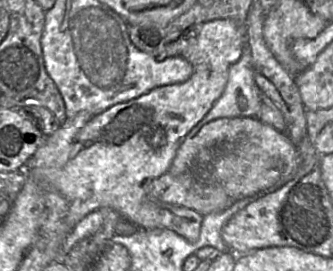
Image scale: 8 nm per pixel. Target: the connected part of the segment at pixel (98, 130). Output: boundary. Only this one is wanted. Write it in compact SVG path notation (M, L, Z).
M217 19L205 22L198 28L196 28L196 30L189 36L186 41L186 47L181 54L181 56L185 58L188 62L190 62L193 66L193 74L187 81L156 87L148 93L143 94L135 99L113 105L102 113L92 116L92 118L85 124L85 126L75 137L70 157L65 166L60 169L51 170L47 173L48 188L58 191L62 196L65 197L68 202L68 212L65 216L65 221L69 225L69 228L71 230L89 213L101 207L108 207L118 212L122 219L130 221L131 223L142 229L168 229L176 232L191 243L194 243L198 240L204 216L186 207L167 204L154 200L148 196L146 187L154 179L164 175L169 171L170 166L177 154L177 151L180 145L185 140L185 136L187 135L187 133L209 112L213 104L221 97L228 81L229 68L240 59L245 45L246 26L238 25L236 22L230 19Z

